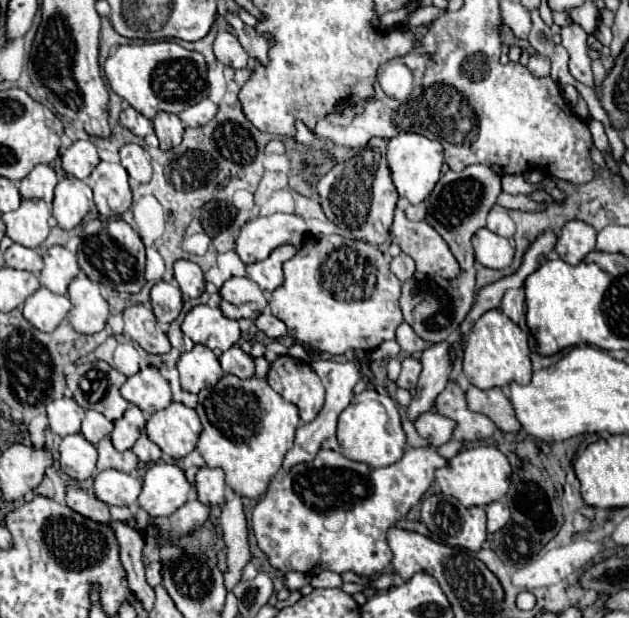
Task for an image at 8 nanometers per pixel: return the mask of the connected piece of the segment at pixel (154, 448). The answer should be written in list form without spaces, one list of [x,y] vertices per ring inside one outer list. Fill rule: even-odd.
[[[142,435],[142,437],[134,443],[132,451],[134,451],[134,453],[138,455],[138,459],[144,461],[144,463],[156,463],[156,461],[160,459],[160,447],[158,447],[156,443],[152,443],[146,435]]]

